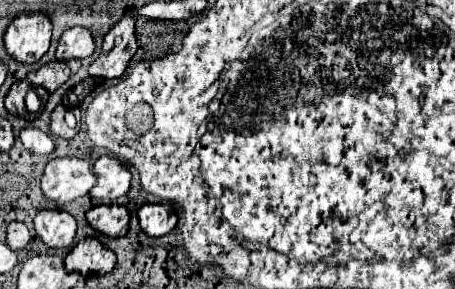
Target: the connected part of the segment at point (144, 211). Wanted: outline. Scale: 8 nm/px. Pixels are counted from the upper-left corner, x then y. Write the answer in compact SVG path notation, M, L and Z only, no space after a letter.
M145 204L139 208L137 216L141 230L151 238L169 234L177 224L177 216L167 204Z

